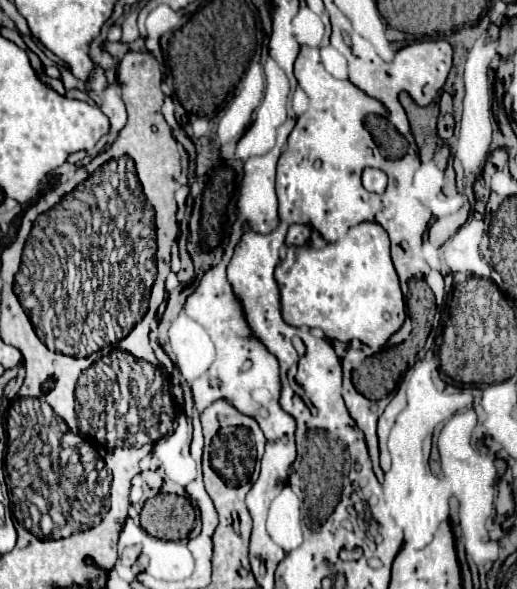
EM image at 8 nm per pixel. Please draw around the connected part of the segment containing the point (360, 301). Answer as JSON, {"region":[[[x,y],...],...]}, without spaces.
{"region":[[[361,223],[339,241],[319,249],[289,247],[285,259],[275,269],[275,281],[279,285],[283,319],[293,327],[319,327],[329,339],[339,339],[343,343],[359,339],[371,349],[381,349],[405,321],[405,301],[389,255],[389,237],[379,223]]]}

